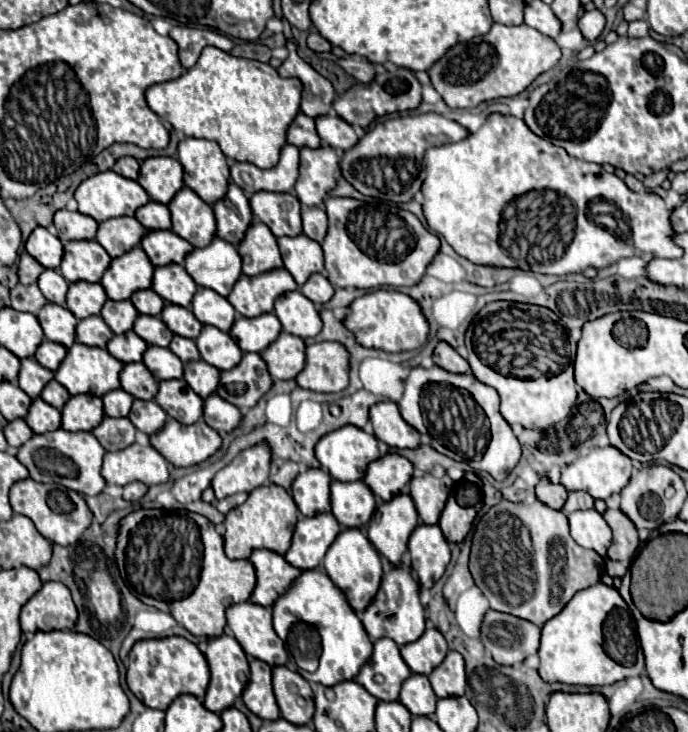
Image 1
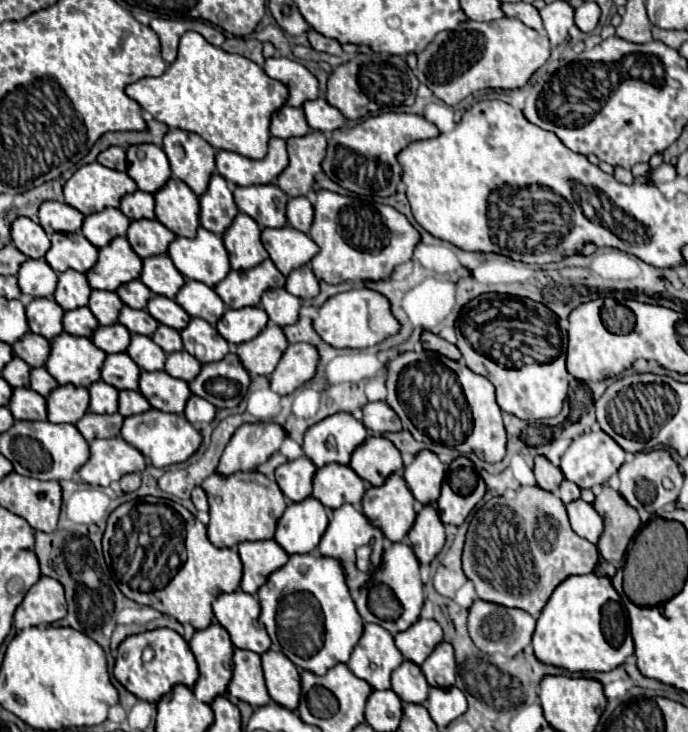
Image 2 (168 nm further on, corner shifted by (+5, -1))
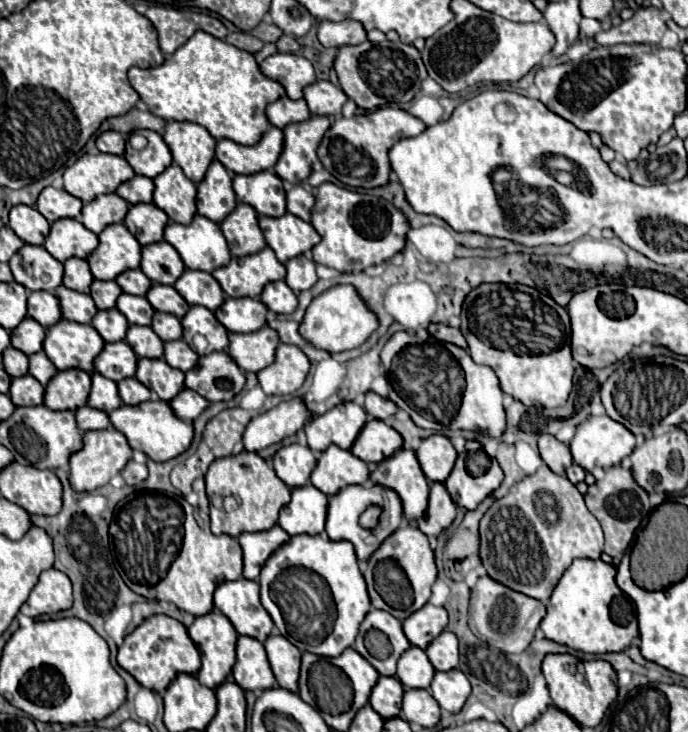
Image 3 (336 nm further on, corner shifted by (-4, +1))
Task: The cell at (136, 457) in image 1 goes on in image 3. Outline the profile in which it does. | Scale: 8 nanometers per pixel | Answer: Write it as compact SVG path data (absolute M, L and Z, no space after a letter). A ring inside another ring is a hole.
M115 428L83 432L83 446L69 456L69 484L75 492L93 492L105 486L115 474L119 474L131 460L131 448L121 432Z

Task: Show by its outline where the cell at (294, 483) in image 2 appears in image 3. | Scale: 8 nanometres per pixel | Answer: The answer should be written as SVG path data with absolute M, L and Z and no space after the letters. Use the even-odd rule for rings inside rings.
M289 444L289 446L281 446L275 452L271 462L273 462L277 476L289 488L299 488L309 482L309 476L317 464L317 458L307 446Z

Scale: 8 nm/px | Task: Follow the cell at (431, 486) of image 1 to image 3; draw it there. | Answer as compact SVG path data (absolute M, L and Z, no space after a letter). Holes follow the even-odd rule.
M431 434L429 438L421 440L421 446L417 450L417 458L423 468L423 474L431 482L445 482L453 470L457 452L447 436Z

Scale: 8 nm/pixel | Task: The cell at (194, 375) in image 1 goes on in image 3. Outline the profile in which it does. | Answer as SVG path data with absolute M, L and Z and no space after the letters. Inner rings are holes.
M185 340L165 342L163 358L171 368L177 368L181 372L187 372L187 368L193 368L195 360L199 360L199 356L191 350L191 346Z

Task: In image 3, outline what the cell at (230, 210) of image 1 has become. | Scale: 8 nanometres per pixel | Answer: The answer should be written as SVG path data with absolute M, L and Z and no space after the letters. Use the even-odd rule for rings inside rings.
M213 160L205 178L197 184L197 214L221 222L237 206L231 176L219 160Z

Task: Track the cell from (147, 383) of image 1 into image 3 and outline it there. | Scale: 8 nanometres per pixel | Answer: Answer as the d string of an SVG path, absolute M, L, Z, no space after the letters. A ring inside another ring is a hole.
M107 342L101 354L93 360L95 372L99 372L101 376L113 382L133 376L135 364L137 364L137 356L135 352L131 352L131 346L127 342Z

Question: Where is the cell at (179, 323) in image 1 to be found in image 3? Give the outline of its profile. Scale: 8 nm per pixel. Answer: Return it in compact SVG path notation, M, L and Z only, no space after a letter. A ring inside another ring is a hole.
M155 284L149 288L147 296L145 296L151 306L159 312L169 312L175 314L177 318L183 318L183 312L187 312L187 302L179 296L179 292L173 286L165 286L165 284Z

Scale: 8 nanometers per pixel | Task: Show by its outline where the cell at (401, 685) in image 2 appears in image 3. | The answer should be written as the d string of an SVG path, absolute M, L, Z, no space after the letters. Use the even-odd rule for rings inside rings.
M411 646L405 650L397 662L397 678L407 688L429 688L431 680L435 676L433 664L427 660L425 650L419 646Z

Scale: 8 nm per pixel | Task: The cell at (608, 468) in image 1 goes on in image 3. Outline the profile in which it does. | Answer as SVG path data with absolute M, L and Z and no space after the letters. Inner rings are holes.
M607 414L589 416L577 426L569 448L575 464L589 472L595 466L607 468L619 464L633 452L635 436L623 424L611 420Z

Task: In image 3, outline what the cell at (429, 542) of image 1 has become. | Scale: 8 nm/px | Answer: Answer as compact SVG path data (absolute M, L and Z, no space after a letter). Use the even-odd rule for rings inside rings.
M431 482L427 512L417 520L419 530L427 536L439 536L455 520L455 502L451 500L445 484Z

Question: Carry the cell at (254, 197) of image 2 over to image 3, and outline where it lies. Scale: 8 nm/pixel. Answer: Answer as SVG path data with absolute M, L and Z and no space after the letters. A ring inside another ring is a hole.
M263 170L251 176L235 174L233 190L241 202L253 206L259 214L283 216L287 212L283 182L273 170Z

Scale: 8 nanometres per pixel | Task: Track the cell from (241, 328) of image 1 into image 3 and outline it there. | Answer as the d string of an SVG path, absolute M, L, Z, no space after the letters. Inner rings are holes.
M225 298L215 310L217 320L229 332L255 332L265 326L267 308L257 298Z

